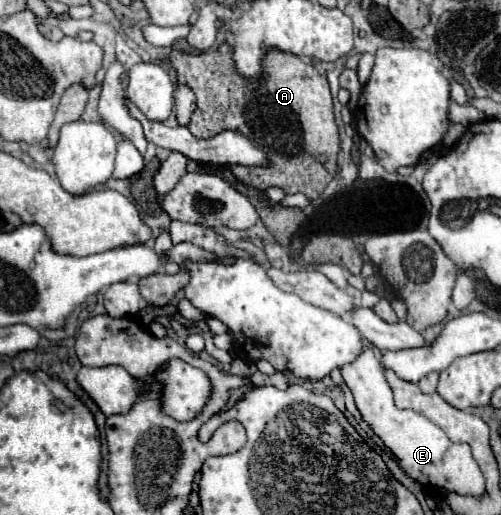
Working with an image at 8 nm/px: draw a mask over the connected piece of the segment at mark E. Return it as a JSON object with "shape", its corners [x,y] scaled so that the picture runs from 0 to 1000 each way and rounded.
{"shape":[[[735,670],[703,705],[683,713],[683,732],[703,759],[723,810],[739,821],[743,837],[758,845],[766,864],[798,891],[798,907],[814,926],[858,950],[890,946],[894,953],[946,965],[958,965],[966,957],[966,926],[958,918],[958,907],[942,891],[942,876],[934,864],[902,860],[878,829],[870,829],[842,806],[814,794],[790,794],[782,759],[766,736],[766,717]]]}

